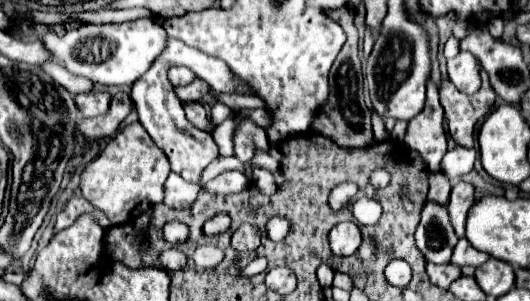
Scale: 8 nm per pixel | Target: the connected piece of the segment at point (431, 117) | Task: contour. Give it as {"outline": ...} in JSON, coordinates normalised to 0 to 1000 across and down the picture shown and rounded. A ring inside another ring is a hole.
{"outline":[[[808,266],[804,279],[804,352],[792,385],[770,405],[762,472],[785,498],[811,571],[830,571],[830,532],[843,505],[843,442],[838,439],[838,365],[826,332],[826,286]]]}

